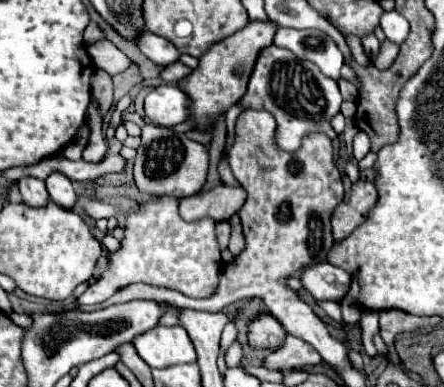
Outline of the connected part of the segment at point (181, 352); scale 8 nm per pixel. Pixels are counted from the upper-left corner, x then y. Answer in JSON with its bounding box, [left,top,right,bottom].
[133,325,197,369]

